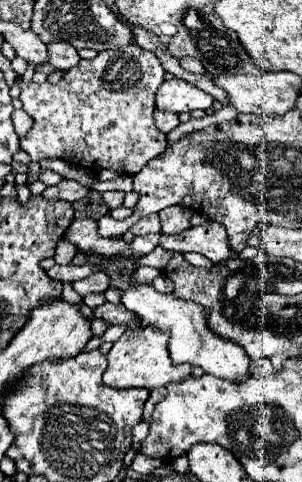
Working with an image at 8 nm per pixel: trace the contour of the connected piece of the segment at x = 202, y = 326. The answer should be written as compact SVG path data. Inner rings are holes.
M89 253L89 263L103 265L103 269L111 277L111 287L121 289L121 293L123 293L121 301L129 311L137 313L143 319L145 325L151 325L151 327L155 327L159 331L163 329L165 333L171 335L169 353L171 353L171 361L175 365L181 365L181 363L197 365L203 371L215 375L215 377L223 377L223 379L237 381L237 383L243 383L243 381L249 379L249 375L251 375L251 371L249 371L251 359L245 353L245 349L231 343L231 341L223 341L221 337L215 337L215 333L211 333L211 329L207 327L205 313L203 313L203 309L199 305L195 305L193 301L177 299L173 295L157 293L151 285L131 285L131 273L135 269L131 259L121 259L117 263L111 263L109 257Z

